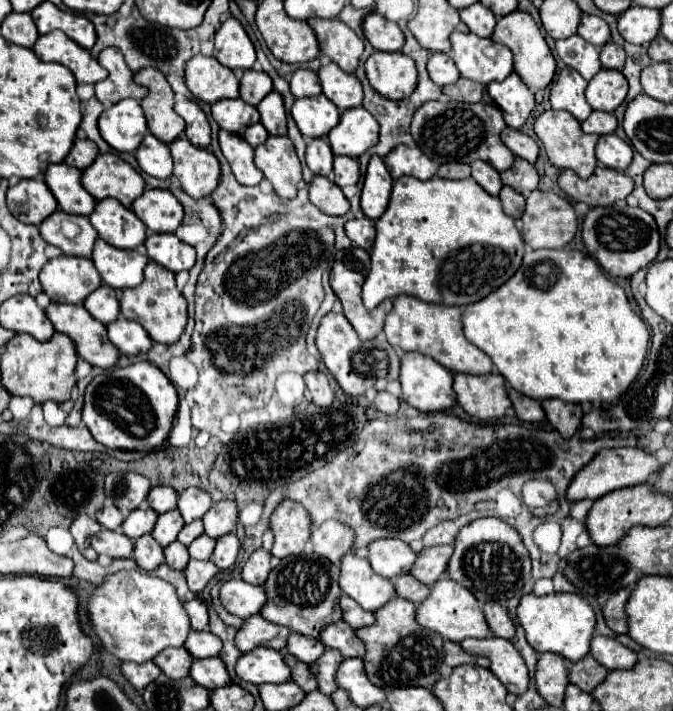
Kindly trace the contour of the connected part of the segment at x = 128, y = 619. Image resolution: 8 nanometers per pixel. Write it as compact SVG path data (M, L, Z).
M118 570L108 574L90 594L86 612L102 646L122 662L144 664L168 646L182 646L190 632L188 614L176 590L166 580L140 570Z

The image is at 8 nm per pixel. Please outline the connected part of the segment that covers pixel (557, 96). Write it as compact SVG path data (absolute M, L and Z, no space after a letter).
M564 68L558 76L558 80L550 86L552 110L566 110L578 122L586 120L592 112L590 104L584 98L586 86L588 86L588 82L576 70Z

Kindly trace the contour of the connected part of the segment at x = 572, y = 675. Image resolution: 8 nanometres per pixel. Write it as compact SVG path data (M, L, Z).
M590 654L586 658L582 658L580 662L574 662L568 666L568 680L584 692L594 690L606 678L606 674L608 674L608 670L604 670L600 664L596 664L596 660Z

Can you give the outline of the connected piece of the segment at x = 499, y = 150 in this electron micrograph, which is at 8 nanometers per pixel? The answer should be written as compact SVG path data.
M424 102L412 118L412 138L418 148L432 158L436 164L446 162L466 162L484 160L494 166L498 172L504 172L512 166L514 154L500 140L500 132L506 128L500 110L494 104L460 104L460 102Z

